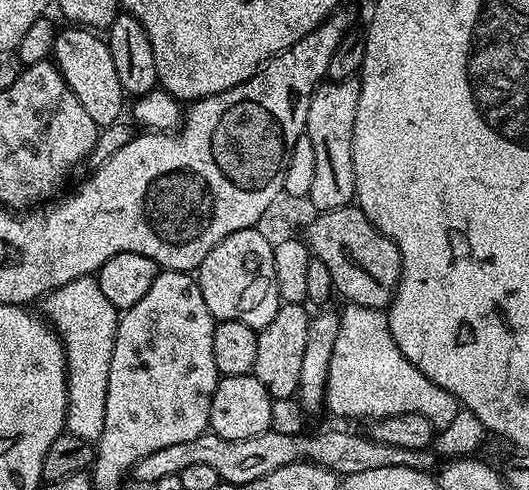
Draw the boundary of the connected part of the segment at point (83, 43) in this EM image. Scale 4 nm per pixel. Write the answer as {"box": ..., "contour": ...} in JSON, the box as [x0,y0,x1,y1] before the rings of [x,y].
{"box":[54,28,126,128],"contour":[[[64,28],[57,33],[54,61],[60,67],[68,87],[82,100],[82,108],[90,112],[97,128],[112,126],[121,121],[120,113],[125,113],[126,95],[114,68],[114,56],[110,56],[107,41],[99,33],[83,28]]]}

